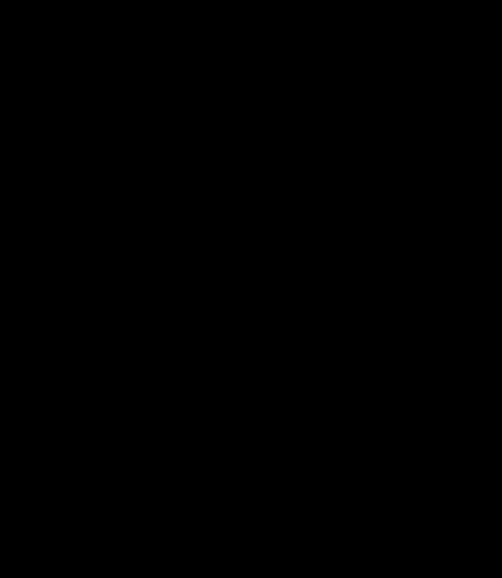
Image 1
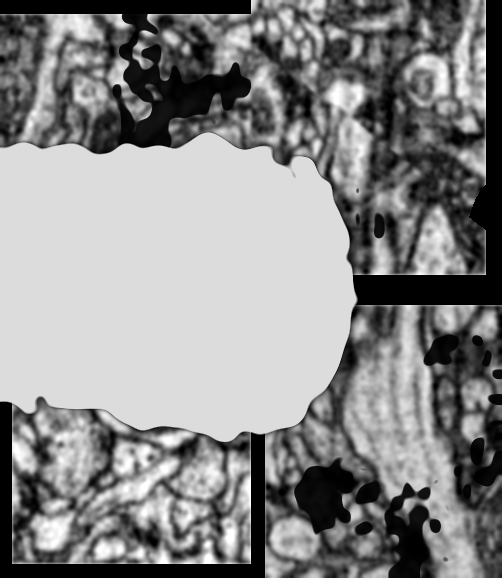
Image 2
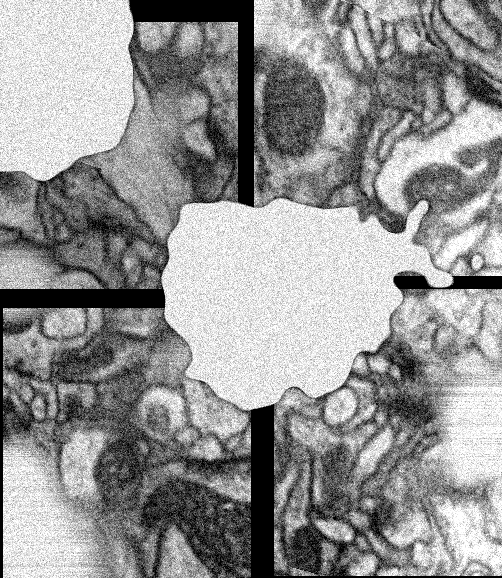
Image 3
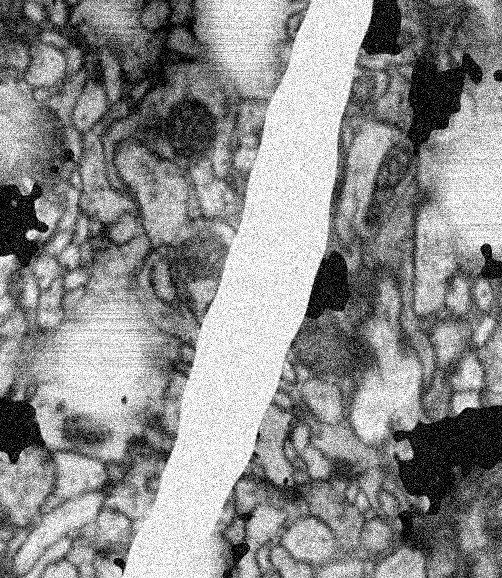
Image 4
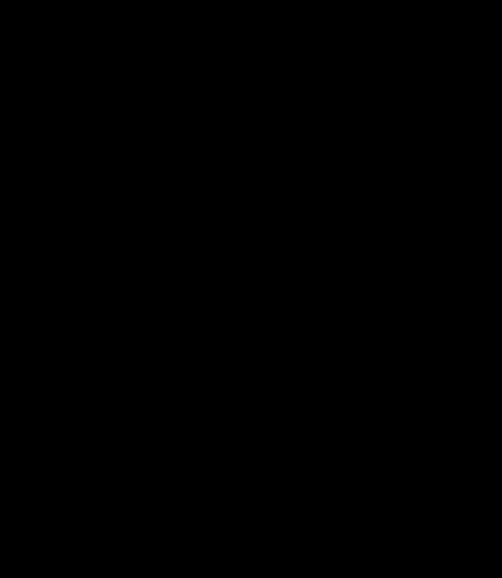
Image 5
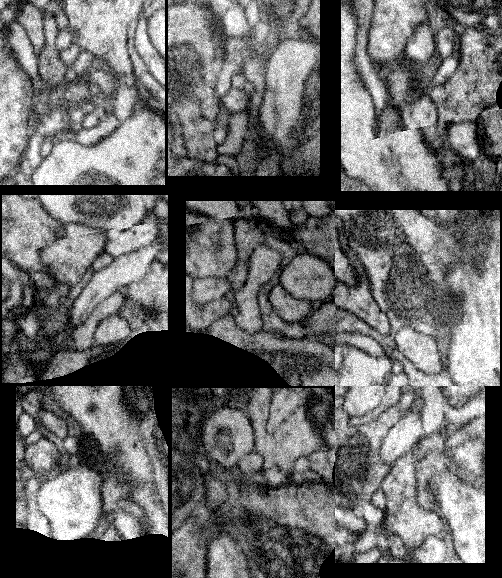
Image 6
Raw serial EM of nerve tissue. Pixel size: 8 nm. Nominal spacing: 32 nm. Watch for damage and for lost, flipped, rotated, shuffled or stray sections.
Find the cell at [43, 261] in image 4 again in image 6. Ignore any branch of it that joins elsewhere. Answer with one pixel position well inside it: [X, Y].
[32, 20]

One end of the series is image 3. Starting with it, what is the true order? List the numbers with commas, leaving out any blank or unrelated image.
3, 2, 6, 4

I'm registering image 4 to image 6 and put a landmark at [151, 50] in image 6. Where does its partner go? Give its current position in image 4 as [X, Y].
[150, 293]

